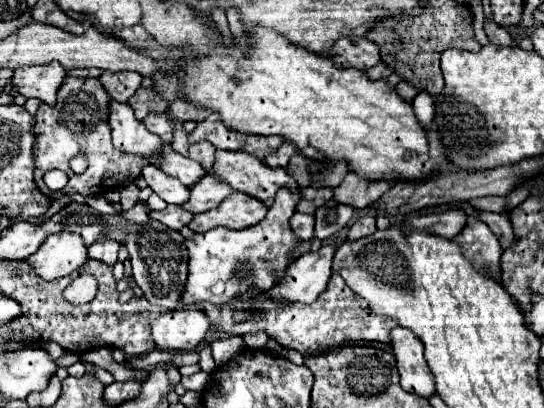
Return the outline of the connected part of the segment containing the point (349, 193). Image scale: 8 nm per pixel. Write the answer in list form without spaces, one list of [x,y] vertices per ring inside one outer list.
[[[350,171],[348,177],[344,177],[344,181],[334,189],[334,197],[340,203],[364,209],[376,203],[390,187],[394,187],[394,183],[396,181],[386,181],[386,179],[366,181],[358,173]]]

